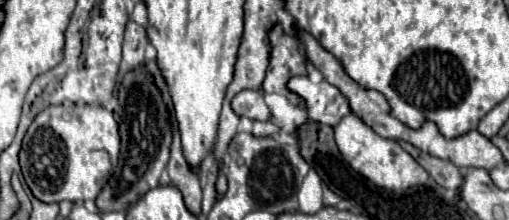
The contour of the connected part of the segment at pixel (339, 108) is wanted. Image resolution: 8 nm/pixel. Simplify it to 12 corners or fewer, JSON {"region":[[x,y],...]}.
{"region":[[306,75],[286,87],[304,101],[312,121],[336,127],[348,99],[326,81]]}

